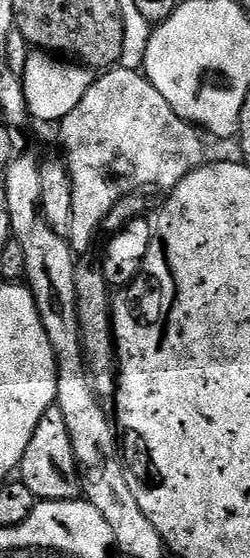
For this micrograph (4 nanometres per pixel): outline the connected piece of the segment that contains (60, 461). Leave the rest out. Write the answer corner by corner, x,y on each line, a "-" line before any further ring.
54,404
45,412
43,419
39,419
39,427
35,427
35,435
31,435
31,443
27,443
27,451
19,466
19,479
40,500
76,501
83,493
82,476
75,459
67,419
63,419
63,411

